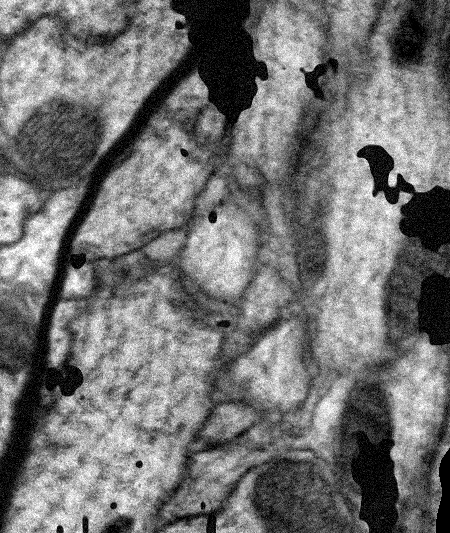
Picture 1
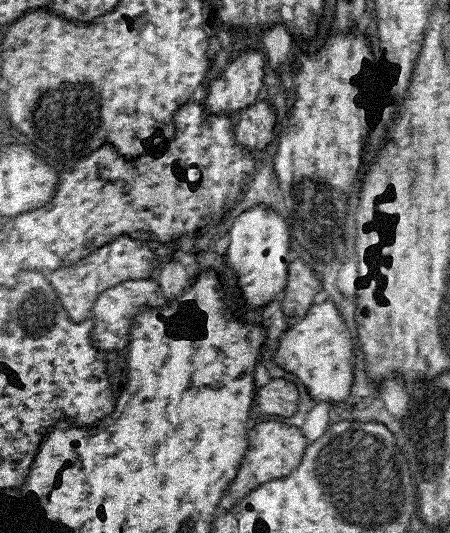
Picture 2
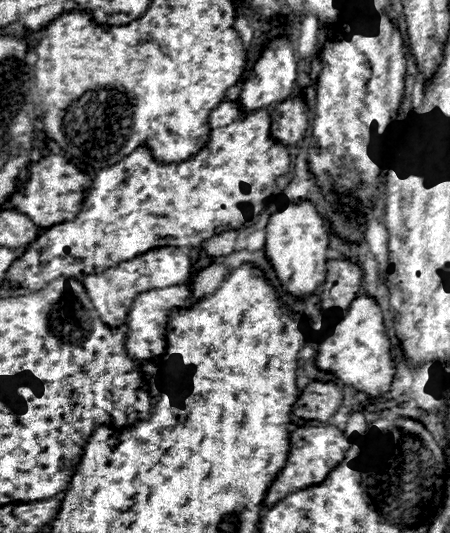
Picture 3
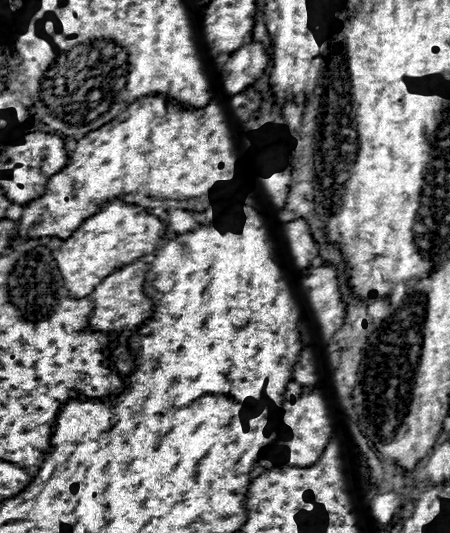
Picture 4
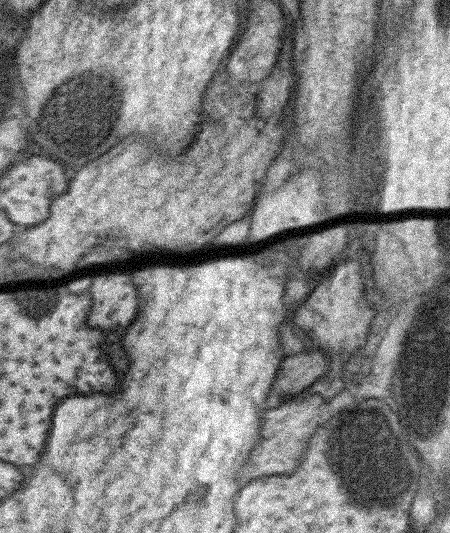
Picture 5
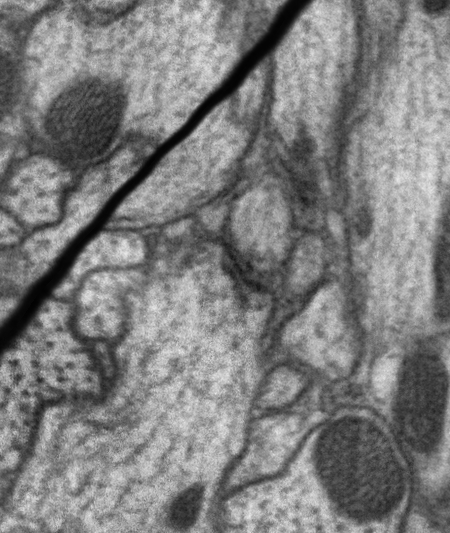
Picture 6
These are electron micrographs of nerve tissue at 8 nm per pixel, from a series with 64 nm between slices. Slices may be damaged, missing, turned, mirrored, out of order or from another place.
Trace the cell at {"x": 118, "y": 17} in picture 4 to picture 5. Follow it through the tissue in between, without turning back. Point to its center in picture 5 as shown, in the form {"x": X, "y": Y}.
{"x": 88, "y": 78}

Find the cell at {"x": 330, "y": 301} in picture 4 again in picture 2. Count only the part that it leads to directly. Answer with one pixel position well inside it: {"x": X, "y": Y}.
{"x": 319, "y": 350}

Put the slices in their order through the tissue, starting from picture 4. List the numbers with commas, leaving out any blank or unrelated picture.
4, 5, 1, 6, 3, 2

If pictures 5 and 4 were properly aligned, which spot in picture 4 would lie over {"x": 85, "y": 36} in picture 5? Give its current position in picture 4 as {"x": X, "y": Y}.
{"x": 86, "y": 9}

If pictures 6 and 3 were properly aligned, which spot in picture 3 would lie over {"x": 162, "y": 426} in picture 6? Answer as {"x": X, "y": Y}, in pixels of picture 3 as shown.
{"x": 208, "y": 440}

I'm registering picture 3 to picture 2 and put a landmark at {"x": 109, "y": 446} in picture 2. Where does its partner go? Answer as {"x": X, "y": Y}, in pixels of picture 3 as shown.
{"x": 146, "y": 454}

